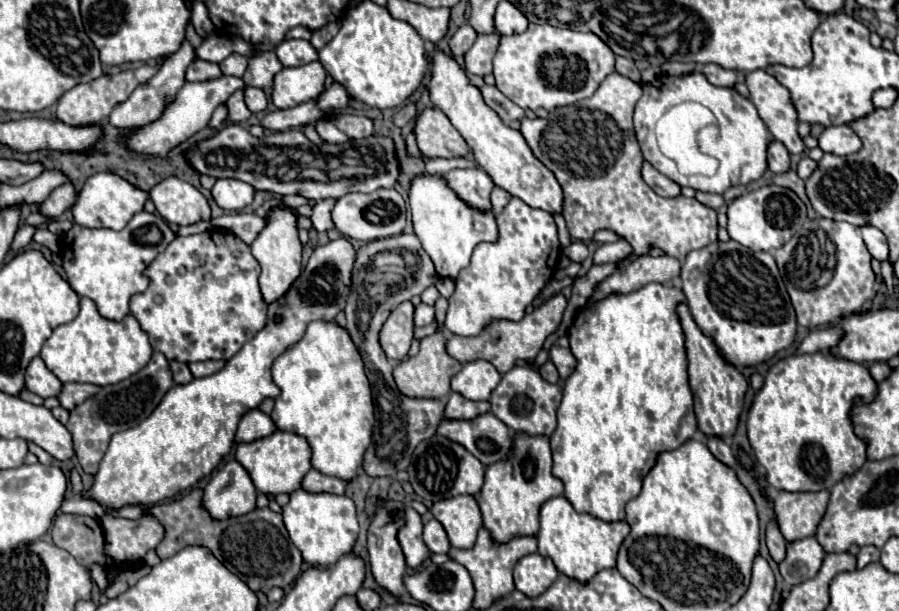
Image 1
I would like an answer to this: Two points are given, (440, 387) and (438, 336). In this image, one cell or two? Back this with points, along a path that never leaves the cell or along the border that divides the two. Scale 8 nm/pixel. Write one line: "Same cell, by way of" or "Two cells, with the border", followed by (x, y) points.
Same cell, by way of (431, 355)

